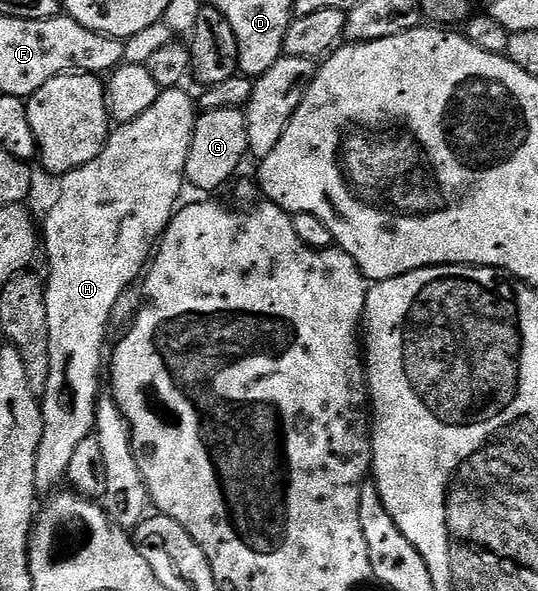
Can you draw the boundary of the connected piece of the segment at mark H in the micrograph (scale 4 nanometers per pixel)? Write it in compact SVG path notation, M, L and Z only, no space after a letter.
M181 86L164 89L159 98L155 98L155 106L139 114L135 122L117 124L109 133L105 149L95 159L60 177L61 193L53 209L45 216L43 256L45 252L49 259L49 276L45 285L49 381L41 400L44 440L40 443L40 458L36 464L38 493L53 494L62 487L69 475L71 458L75 458L75 450L79 450L79 442L94 435L97 397L103 392L101 355L105 352L105 335L113 320L115 304L125 291L138 283L139 277L146 271L155 241L165 231L179 207L177 199L181 196L181 184L183 188L186 183L187 154L191 150L191 138L199 115L194 97L192 100L185 90Z

